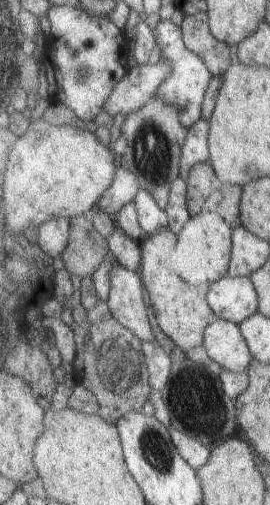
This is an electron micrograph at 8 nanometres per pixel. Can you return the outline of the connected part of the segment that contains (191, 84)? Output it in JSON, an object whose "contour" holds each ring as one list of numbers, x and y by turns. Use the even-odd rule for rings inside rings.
{"contour":[[171,18,161,21,156,30,156,37,161,45,162,59,164,61,172,61,172,75,162,83,162,87,158,89,155,97,164,99,166,103,177,106,177,109,181,112,182,123,186,127,193,128,194,125,200,123,200,120,204,118,204,109,207,99,207,95,214,81,215,75,210,66,206,63,205,58,198,55,194,50,185,42,182,37,184,27,176,25]]}

